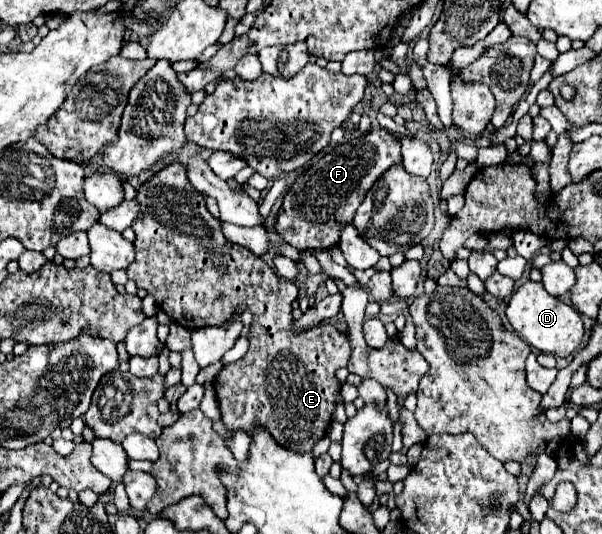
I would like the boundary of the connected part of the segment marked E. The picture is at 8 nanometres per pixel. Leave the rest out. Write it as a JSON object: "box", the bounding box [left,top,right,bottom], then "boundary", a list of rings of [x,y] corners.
{"box":[128,162,350,454],"boundary":[[[172,162],[170,166],[166,166],[164,170],[160,170],[156,176],[152,176],[148,182],[144,182],[144,184],[138,188],[136,200],[140,202],[142,212],[140,212],[140,216],[138,216],[138,218],[134,220],[134,224],[132,224],[132,228],[134,228],[134,232],[136,232],[136,240],[134,240],[136,260],[134,260],[134,262],[130,264],[130,268],[128,268],[128,278],[134,280],[138,288],[148,290],[148,292],[156,298],[156,304],[160,306],[160,310],[164,310],[174,322],[178,322],[180,326],[190,328],[190,330],[196,330],[196,328],[206,326],[221,325],[225,323],[230,316],[236,312],[236,308],[240,308],[240,306],[248,306],[248,310],[254,314],[254,320],[252,320],[252,324],[250,324],[250,334],[248,334],[250,348],[248,348],[246,356],[240,358],[240,360],[234,362],[234,364],[224,366],[222,372],[220,372],[220,374],[216,376],[216,380],[214,380],[214,388],[216,388],[216,396],[218,396],[222,420],[224,420],[226,428],[228,428],[228,430],[242,430],[242,432],[246,432],[248,436],[252,436],[254,428],[260,426],[260,428],[266,428],[268,432],[272,432],[272,434],[274,434],[274,440],[276,440],[278,444],[282,444],[284,448],[288,448],[288,450],[292,450],[292,452],[300,452],[300,454],[312,452],[314,444],[324,438],[324,434],[326,434],[326,430],[328,430],[328,426],[330,426],[330,422],[332,422],[332,412],[334,412],[334,402],[336,402],[336,392],[338,392],[338,382],[336,382],[336,376],[334,376],[334,374],[336,374],[338,368],[346,366],[348,360],[350,360],[350,344],[348,344],[346,334],[338,332],[332,324],[318,324],[318,326],[308,328],[306,332],[300,332],[300,334],[294,332],[294,328],[292,328],[292,322],[294,322],[294,318],[292,318],[292,302],[298,298],[298,286],[296,286],[294,282],[290,282],[290,280],[282,280],[260,256],[254,256],[248,248],[242,248],[242,246],[238,246],[238,244],[230,244],[230,242],[226,240],[226,236],[224,236],[224,232],[222,232],[222,222],[220,222],[218,218],[214,218],[214,216],[208,212],[208,208],[206,208],[206,204],[204,204],[204,198],[202,198],[200,192],[194,190],[192,184],[188,182],[186,168],[184,168],[182,162]]]}

